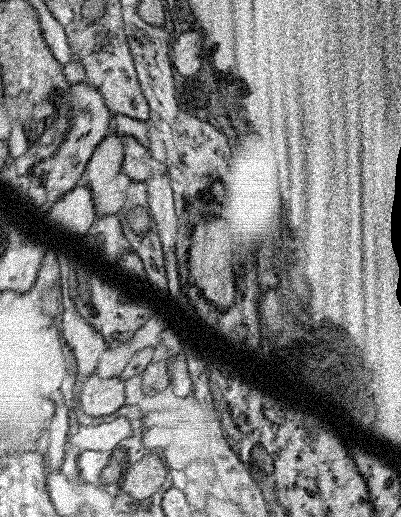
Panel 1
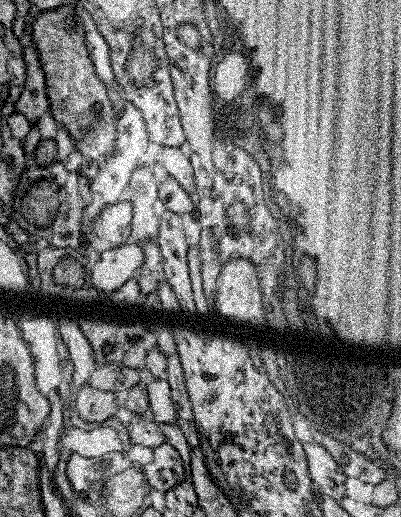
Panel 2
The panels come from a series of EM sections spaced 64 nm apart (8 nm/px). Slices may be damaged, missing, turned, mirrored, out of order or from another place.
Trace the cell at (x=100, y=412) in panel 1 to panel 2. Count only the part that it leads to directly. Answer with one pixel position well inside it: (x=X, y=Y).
(x=91, y=406)

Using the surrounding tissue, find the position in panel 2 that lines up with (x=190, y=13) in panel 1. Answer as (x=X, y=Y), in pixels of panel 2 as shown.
(x=235, y=37)

